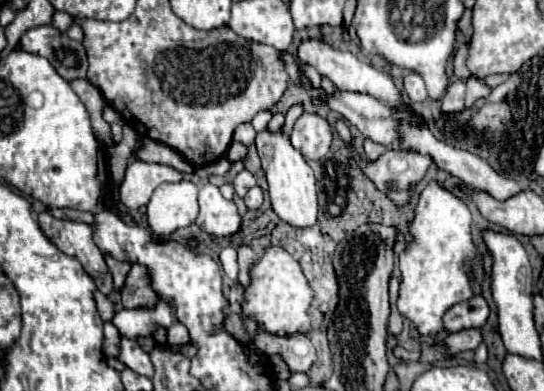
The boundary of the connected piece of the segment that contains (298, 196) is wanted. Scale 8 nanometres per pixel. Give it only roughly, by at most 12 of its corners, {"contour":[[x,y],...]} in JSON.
{"contour":[[284,129],[256,135],[274,213],[292,227],[318,217],[316,178]]}

